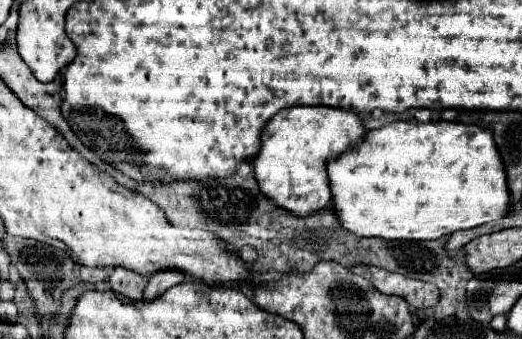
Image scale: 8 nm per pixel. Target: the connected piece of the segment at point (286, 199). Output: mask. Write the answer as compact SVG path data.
M288 107L278 111L272 121L268 121L268 127L264 127L260 155L252 161L260 191L264 191L276 207L284 207L284 211L296 217L306 217L330 207L332 195L324 171L326 161L354 147L364 131L362 119L356 113L336 107Z

